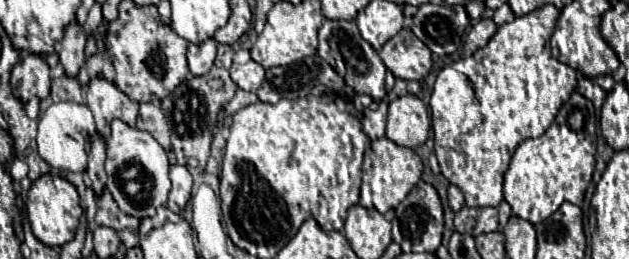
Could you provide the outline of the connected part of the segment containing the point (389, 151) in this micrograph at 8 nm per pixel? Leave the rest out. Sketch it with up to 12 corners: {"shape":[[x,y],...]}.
{"shape":[[386,137],[364,155],[359,204],[380,213],[420,181],[422,159]]}

